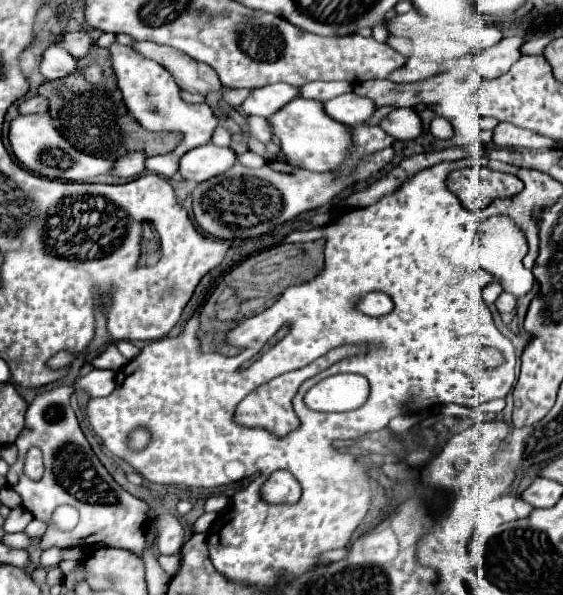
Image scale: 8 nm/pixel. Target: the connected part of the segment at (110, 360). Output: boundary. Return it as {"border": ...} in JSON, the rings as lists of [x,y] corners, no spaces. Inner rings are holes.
{"border":[[[108,344],[108,348],[100,354],[100,356],[96,356],[90,364],[94,366],[94,368],[108,368],[108,370],[120,370],[122,366],[126,366],[126,358],[118,352],[118,348],[116,348],[116,344]]]}

